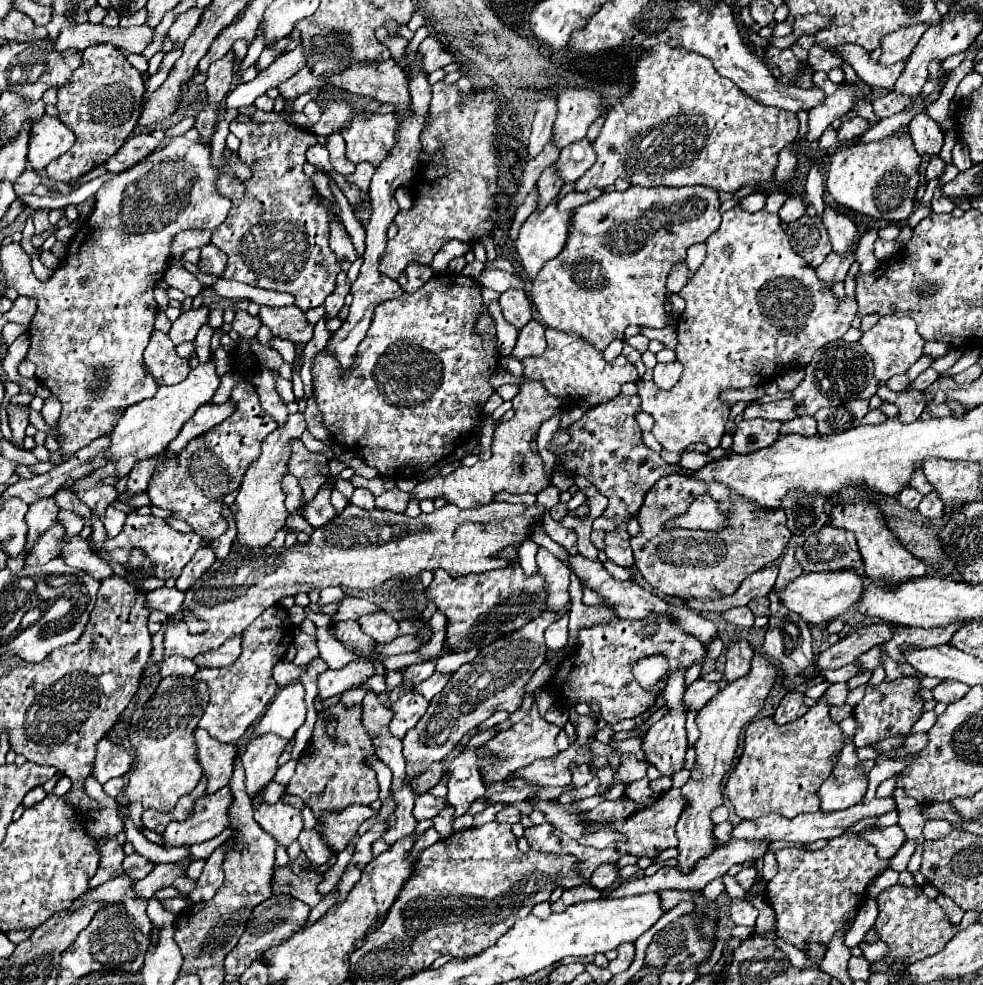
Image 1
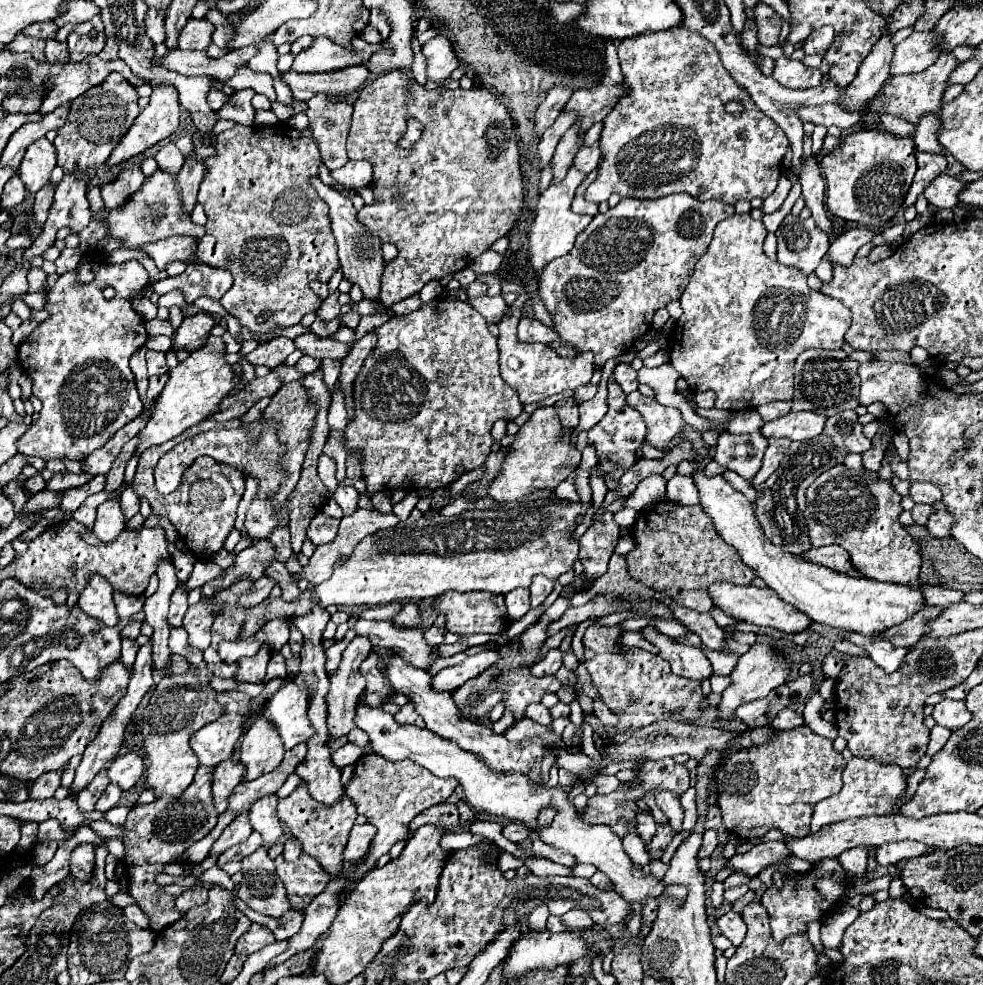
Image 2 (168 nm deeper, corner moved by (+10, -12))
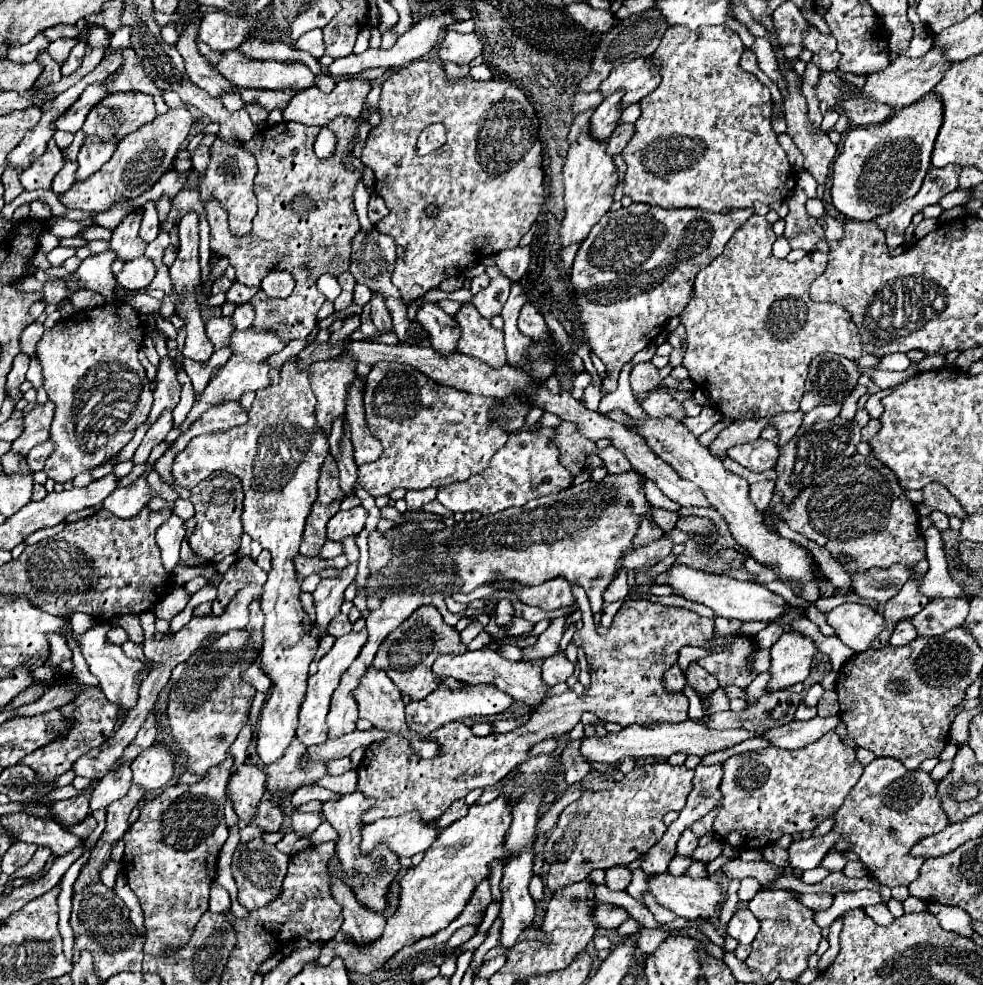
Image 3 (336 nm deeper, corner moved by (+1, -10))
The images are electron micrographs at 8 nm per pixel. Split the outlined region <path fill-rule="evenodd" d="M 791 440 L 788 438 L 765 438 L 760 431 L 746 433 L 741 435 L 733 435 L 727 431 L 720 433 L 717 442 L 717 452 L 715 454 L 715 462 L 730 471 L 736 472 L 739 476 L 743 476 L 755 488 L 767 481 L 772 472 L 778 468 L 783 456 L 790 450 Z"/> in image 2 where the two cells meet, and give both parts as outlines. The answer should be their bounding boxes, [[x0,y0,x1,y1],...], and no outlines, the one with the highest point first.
[[715,431,768,481],[750,438,791,488]]

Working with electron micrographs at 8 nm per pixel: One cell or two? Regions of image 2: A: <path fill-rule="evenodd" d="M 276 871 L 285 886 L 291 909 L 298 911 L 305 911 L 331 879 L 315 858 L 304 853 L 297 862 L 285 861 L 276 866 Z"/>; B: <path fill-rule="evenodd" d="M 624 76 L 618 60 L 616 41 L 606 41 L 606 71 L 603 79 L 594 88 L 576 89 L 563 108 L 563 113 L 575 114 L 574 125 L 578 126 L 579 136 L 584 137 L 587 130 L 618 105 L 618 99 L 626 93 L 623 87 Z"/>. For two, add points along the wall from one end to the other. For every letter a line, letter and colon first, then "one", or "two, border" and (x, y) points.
A: one
B: one

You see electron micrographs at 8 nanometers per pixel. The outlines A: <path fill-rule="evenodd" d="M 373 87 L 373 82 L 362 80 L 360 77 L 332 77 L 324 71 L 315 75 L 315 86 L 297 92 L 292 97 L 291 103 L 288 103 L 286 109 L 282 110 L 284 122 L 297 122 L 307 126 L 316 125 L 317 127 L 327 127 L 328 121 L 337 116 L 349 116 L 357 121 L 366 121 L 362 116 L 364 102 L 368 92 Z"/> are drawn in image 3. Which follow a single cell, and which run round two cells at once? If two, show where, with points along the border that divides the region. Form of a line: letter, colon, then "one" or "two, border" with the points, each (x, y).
A: two, border (337, 80), (328, 92), (315, 87)

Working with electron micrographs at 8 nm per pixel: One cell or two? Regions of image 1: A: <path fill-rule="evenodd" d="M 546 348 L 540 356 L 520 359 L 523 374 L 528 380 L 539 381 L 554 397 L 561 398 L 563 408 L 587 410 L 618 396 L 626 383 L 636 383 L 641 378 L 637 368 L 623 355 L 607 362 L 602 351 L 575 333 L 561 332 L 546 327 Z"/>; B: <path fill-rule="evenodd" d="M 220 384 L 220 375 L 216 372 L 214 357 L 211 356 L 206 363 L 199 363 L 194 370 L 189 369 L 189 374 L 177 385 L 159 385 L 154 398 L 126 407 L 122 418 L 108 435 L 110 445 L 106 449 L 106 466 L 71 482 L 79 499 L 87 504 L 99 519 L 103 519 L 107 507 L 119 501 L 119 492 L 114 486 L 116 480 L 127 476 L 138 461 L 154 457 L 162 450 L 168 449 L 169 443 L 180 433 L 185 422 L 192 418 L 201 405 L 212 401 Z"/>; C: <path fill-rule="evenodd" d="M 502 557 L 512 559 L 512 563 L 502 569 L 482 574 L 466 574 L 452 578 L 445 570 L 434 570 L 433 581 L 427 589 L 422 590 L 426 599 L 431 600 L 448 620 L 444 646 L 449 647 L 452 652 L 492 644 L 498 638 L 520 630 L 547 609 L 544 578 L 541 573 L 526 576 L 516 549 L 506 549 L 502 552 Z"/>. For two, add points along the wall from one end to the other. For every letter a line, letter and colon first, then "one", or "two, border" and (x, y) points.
A: one
B: two, border (107, 462), (115, 465), (117, 473), (103, 480), (113, 485)
C: one

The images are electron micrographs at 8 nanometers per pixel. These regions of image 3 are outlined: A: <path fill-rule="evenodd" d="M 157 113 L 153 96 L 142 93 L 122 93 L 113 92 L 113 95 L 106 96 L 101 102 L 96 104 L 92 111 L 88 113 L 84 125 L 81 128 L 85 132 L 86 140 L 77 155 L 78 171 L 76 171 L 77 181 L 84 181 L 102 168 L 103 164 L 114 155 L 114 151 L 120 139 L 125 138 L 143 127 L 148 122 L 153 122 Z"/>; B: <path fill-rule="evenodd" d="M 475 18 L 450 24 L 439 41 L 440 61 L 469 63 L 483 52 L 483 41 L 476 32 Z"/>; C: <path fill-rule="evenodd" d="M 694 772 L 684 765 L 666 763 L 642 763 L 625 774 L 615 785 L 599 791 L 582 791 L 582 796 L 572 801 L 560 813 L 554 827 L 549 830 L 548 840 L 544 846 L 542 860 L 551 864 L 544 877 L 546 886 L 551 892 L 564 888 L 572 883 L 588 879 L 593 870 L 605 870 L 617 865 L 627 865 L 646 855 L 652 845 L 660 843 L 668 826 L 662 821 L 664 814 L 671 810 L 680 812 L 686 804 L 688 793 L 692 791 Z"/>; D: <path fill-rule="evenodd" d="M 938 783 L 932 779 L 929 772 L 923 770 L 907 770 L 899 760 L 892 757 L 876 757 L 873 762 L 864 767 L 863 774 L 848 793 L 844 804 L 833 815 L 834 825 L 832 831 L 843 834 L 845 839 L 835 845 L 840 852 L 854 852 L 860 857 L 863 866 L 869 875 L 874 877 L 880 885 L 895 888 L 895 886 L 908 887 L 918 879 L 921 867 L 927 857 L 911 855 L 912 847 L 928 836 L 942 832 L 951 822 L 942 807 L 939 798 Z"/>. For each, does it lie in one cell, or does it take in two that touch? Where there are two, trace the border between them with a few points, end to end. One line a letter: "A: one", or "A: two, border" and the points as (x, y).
A: two, border (86, 137), (96, 134), (107, 139), (111, 135), (115, 135), (119, 139)
B: two, border (446, 31), (453, 29), (463, 33), (475, 32)
C: one
D: one

